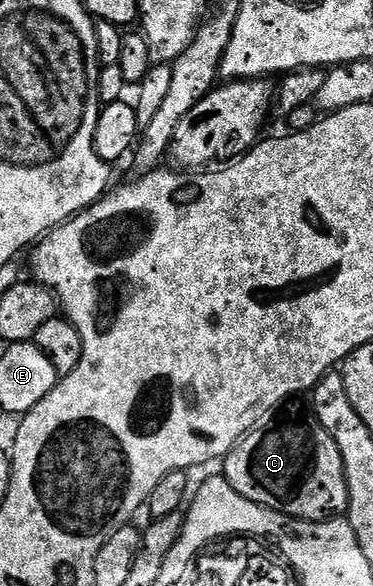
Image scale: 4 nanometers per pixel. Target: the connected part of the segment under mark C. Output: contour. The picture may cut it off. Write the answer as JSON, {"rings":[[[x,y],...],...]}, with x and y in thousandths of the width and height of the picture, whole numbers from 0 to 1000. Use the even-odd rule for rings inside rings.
{"rings":[[[764,693],[737,712],[721,713],[705,725],[668,735],[611,771],[595,790],[601,816],[649,848],[705,865],[721,865],[727,872],[772,879],[780,886],[866,889],[920,881],[933,870],[933,829],[917,773],[906,773],[895,746],[885,746],[885,739],[863,732],[834,693],[769,695]]]}

